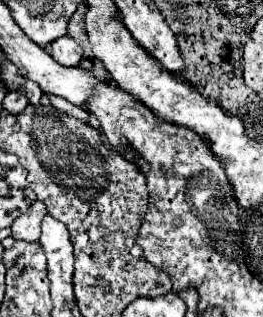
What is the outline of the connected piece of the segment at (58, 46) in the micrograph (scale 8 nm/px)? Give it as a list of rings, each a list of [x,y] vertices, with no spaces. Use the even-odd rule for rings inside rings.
[[[61,37],[61,39],[53,41],[51,47],[49,47],[49,51],[51,51],[51,57],[53,57],[57,63],[65,65],[65,67],[79,65],[81,55],[83,55],[81,47],[79,47],[71,37]]]

